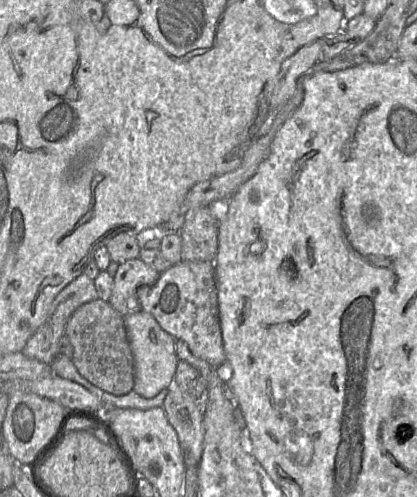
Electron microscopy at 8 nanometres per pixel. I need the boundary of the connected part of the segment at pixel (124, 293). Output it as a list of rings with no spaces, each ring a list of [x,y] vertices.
[[[140,258],[130,259],[119,263],[117,272],[113,276],[114,283],[109,304],[126,316],[141,310],[138,288],[152,286],[157,282],[161,273],[146,264]]]

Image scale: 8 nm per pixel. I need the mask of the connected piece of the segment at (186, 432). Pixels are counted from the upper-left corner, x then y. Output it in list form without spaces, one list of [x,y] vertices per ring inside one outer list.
[[[174,378],[167,388],[169,390],[163,404],[163,408],[169,423],[175,429],[186,467],[198,467],[204,448],[204,413],[199,399],[192,399],[190,395],[178,387]]]

